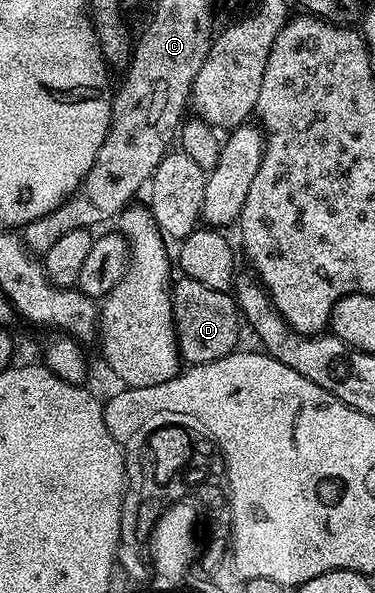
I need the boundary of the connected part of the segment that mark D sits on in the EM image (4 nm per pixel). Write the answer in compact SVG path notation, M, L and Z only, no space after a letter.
M181 277L172 291L172 315L176 321L176 343L180 349L180 356L188 366L222 360L222 356L233 353L241 345L242 315L235 297L229 291L206 288L206 284L198 284L198 280Z

